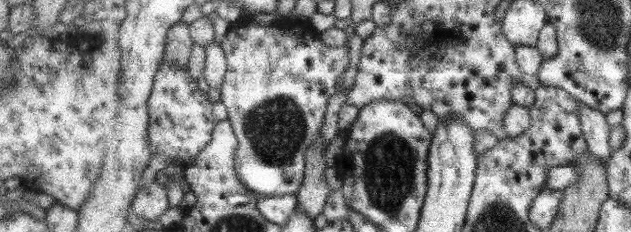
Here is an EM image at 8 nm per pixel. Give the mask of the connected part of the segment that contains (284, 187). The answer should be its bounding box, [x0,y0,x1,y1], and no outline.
[221,21,349,196]

